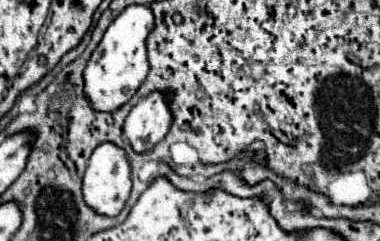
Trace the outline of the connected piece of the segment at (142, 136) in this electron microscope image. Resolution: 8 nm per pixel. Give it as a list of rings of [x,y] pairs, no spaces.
[[[154,90],[130,110],[124,122],[124,136],[136,152],[146,152],[160,142],[172,126],[172,110],[168,106],[168,90]]]

